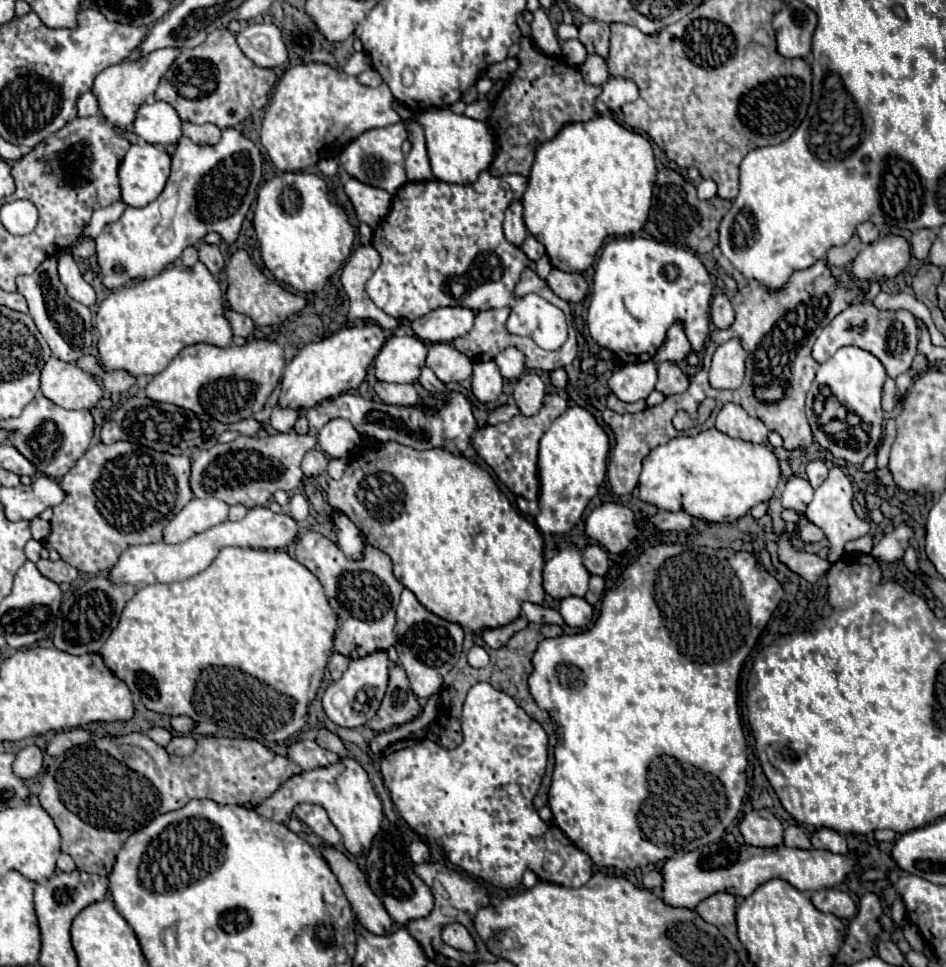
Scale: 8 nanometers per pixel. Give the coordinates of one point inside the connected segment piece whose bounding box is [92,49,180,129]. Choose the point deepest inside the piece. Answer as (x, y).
(120, 90)

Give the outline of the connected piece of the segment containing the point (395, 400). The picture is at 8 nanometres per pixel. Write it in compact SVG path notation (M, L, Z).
M378 381L378 383L374 385L374 391L376 391L376 395L378 395L384 403L390 403L390 405L412 407L412 405L418 403L414 385L398 385L398 383Z

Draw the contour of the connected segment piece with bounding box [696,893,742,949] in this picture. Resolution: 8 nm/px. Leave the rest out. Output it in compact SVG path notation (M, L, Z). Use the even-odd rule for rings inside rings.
M714 893L710 895L708 899L704 899L698 907L696 907L698 915L720 929L720 933L736 947L740 949L740 941L736 937L736 919L734 919L734 913L736 913L736 899L734 895L730 893Z

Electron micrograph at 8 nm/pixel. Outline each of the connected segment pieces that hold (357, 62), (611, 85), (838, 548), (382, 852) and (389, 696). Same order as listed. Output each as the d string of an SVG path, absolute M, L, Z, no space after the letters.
M354 53L354 55L348 59L348 63L344 65L344 71L346 71L348 75L360 75L360 73L364 71L366 61L368 61L366 53Z
M610 77L608 83L602 87L600 97L594 103L596 113L606 113L622 107L624 103L636 101L638 99L638 87L632 81L620 79L620 77Z
M832 467L826 481L818 489L814 489L814 499L812 499L812 503L808 505L808 509L804 513L814 525L818 525L826 533L826 539L830 543L828 563L834 563L844 555L846 541L858 539L858 537L862 537L870 531L870 523L856 515L856 511L852 507L852 501L854 501L854 489L852 489L850 479L844 475L844 471L840 467Z
M384 829L376 835L366 861L370 889L374 889L374 893L382 899L390 917L400 925L406 925L412 919L426 917L434 909L434 895L430 887L414 873L414 869L408 865L408 859L410 857L402 833L398 829Z
M392 665L386 697L384 697L376 717L368 721L368 727L380 733L380 731L388 731L396 725L410 723L418 715L420 715L420 705L418 705L414 691L410 689L404 669L400 665Z

